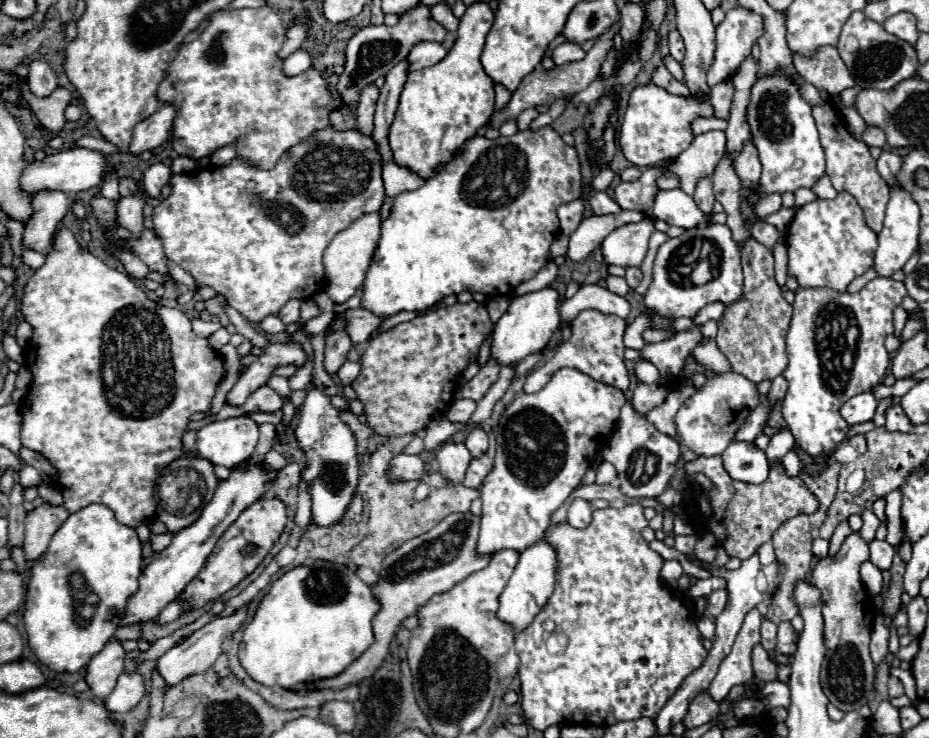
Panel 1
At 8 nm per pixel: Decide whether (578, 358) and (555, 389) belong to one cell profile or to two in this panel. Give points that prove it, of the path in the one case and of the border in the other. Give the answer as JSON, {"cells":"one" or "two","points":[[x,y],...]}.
{"cells":"two","points":[[523,393],[539,392],[550,382],[552,376],[558,370],[563,369],[580,370],[581,373],[588,374],[590,378],[598,382],[609,384]]}

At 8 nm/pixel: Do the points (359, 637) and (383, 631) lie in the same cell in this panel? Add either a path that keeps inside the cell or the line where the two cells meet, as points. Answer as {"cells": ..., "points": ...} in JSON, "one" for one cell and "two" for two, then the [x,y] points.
{"cells":"two","points":[[342,673],[372,645],[372,620],[381,608],[373,593]]}

